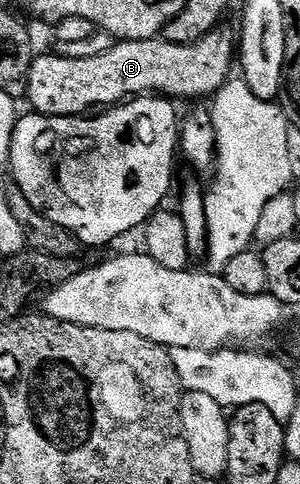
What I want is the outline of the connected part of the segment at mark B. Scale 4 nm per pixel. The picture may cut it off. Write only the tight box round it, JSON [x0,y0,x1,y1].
[26,25,237,117]

